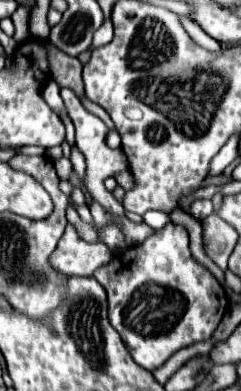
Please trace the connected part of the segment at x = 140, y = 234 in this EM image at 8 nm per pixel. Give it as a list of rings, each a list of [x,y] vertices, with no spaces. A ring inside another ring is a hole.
[[[123,217],[123,221],[119,221],[121,225],[121,231],[123,231],[123,235],[125,235],[125,241],[127,241],[127,245],[137,245],[137,243],[143,243],[149,235],[153,235],[155,231],[151,229],[151,227],[147,227],[145,223],[133,223],[133,221],[129,221],[127,217]]]

